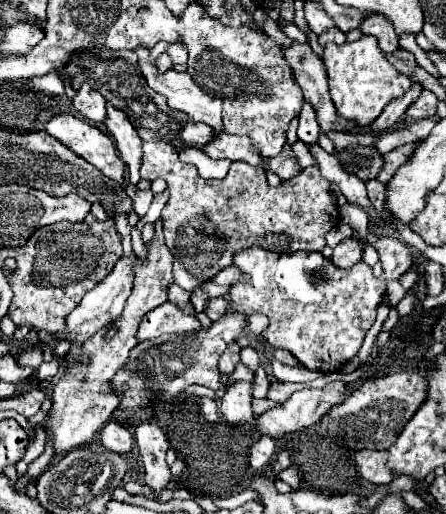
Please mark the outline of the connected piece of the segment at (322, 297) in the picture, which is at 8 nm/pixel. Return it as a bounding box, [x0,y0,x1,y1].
[228,247,388,373]

